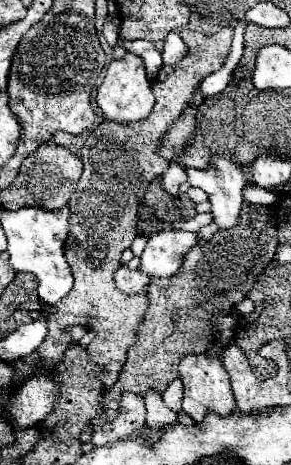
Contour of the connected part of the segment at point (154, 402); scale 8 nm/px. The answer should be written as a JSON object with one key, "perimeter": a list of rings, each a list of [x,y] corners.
{"perimeter":[[[149,391],[149,395],[145,395],[145,405],[147,405],[147,427],[149,427],[149,437],[147,441],[157,441],[163,435],[163,425],[171,425],[177,421],[177,413],[171,411],[163,399],[161,393],[157,391]]]}

